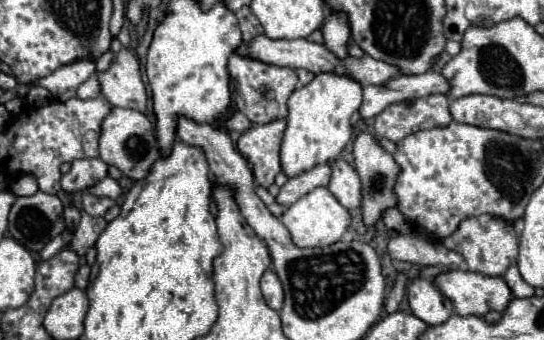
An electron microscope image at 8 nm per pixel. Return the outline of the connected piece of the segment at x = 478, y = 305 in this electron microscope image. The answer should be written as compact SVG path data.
M453 269L435 279L441 293L453 301L459 315L483 317L489 311L507 309L513 293L501 277L487 277L481 273Z

